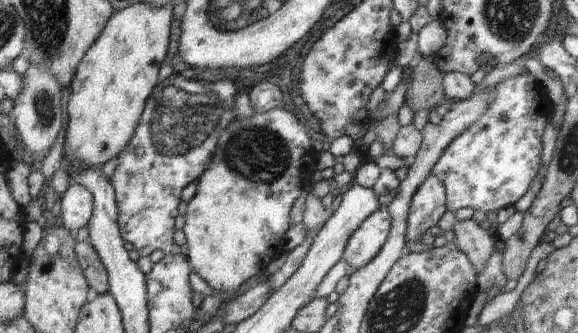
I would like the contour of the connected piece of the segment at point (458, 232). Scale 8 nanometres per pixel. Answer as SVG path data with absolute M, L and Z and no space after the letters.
M457 220L453 226L456 247L463 251L473 265L477 275L486 269L490 255L498 249L494 232L484 230L474 220Z

